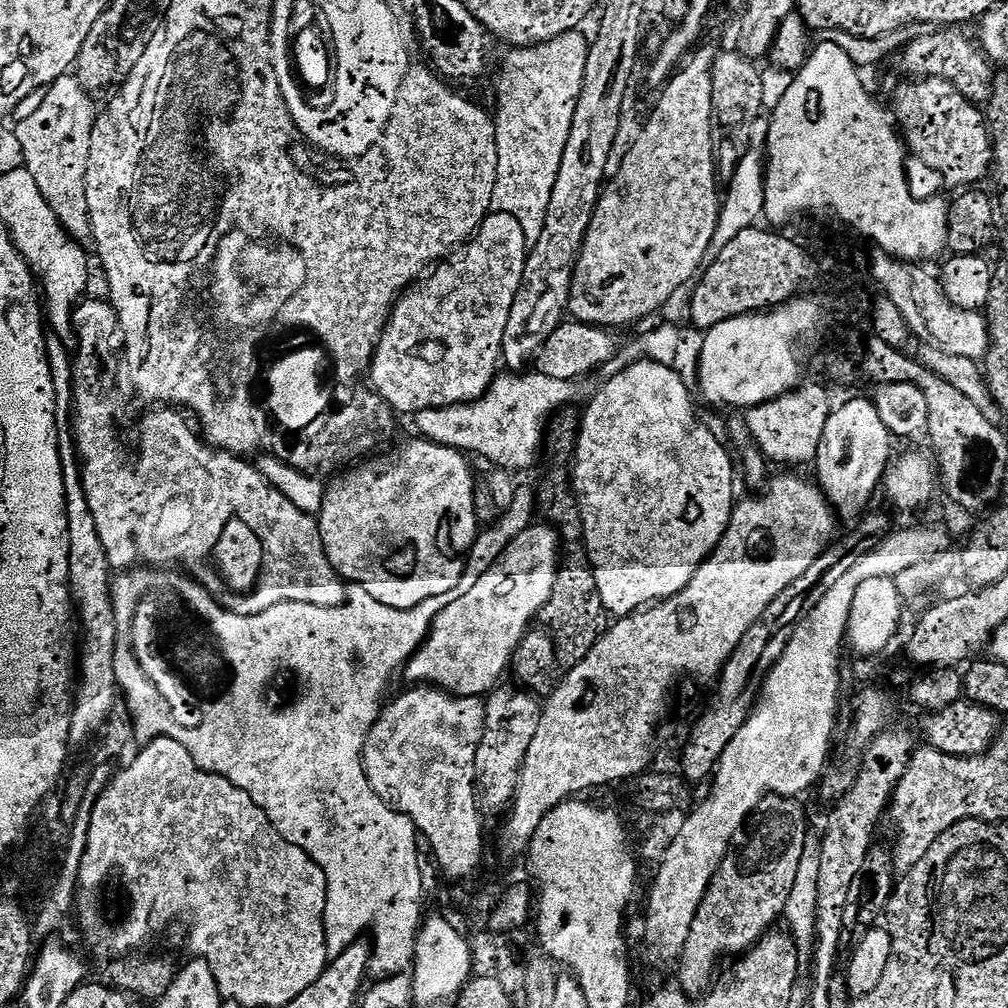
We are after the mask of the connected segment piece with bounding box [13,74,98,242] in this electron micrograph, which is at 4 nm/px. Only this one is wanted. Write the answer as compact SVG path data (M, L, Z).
M75 75L60 76L48 86L37 111L13 129L25 171L36 182L55 223L76 242L87 241L92 234L85 178L90 138L98 114L89 96Z

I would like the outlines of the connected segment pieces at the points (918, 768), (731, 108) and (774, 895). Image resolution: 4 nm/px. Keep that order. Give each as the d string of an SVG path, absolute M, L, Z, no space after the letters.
M920 746L911 753L908 768L891 795L890 816L895 829L904 832L936 832L940 836L963 820L996 816L1000 776L992 776L979 756L953 756L936 748Z
M719 51L712 64L710 134L712 160L716 166L717 189L726 192L734 178L735 170L749 147L749 125L753 123L752 108L764 104L764 80L757 65L744 59L740 53Z
M767 795L760 801L758 807L755 809L754 815L751 817L750 824L753 824L756 829L748 836L748 841L741 846L740 849L729 851L728 855L724 857L724 861L720 863L720 869L716 871L716 876L710 882L710 886L706 890L704 897L702 898L700 905L698 906L698 912L694 918L694 922L690 926L690 938L686 942L684 947L684 955L682 957L682 965L684 969L680 972L680 984L678 984L679 991L683 992L685 996L689 998L699 998L709 991L713 987L714 981L712 981L712 971L716 968L716 963L723 958L727 952L736 952L735 954L743 954L748 951L754 944L759 944L762 937L769 931L768 928L776 919L780 920L784 916L784 907L787 904L787 899L790 896L790 892L794 887L794 880L798 875L798 866L801 865L803 846L806 845L807 836L810 833L810 827L808 827L808 820L804 817L804 808L800 805L799 799L791 796L774 796Z

